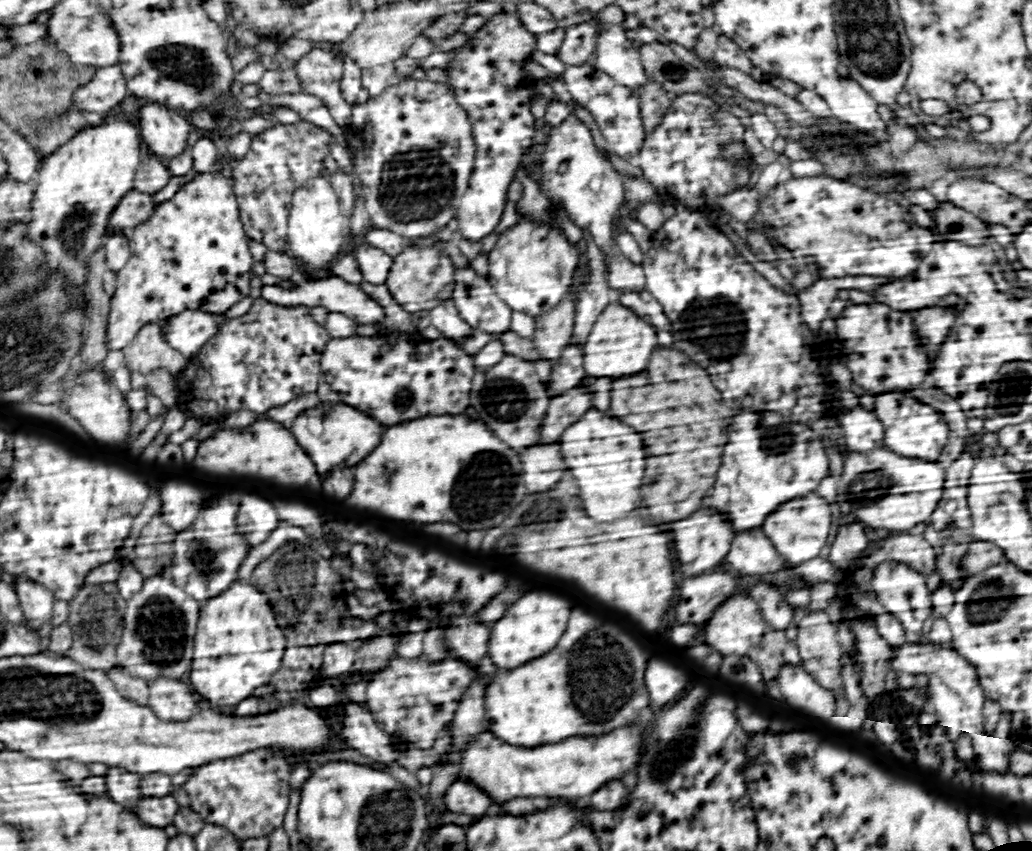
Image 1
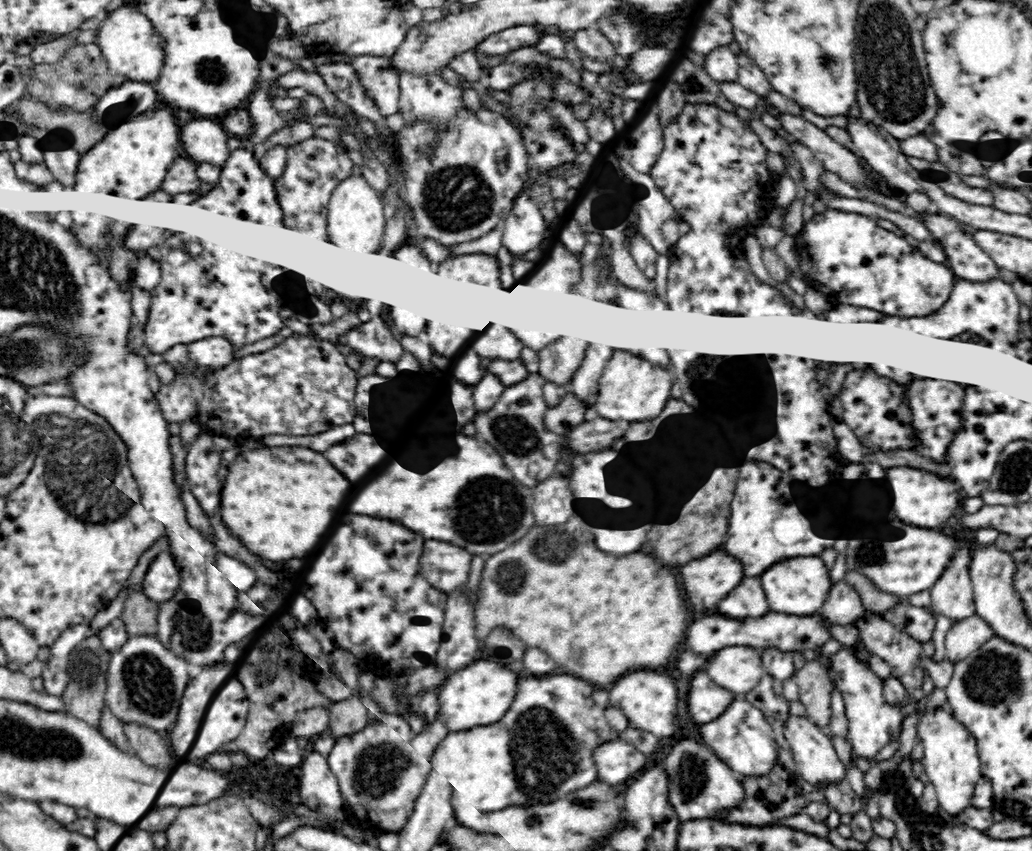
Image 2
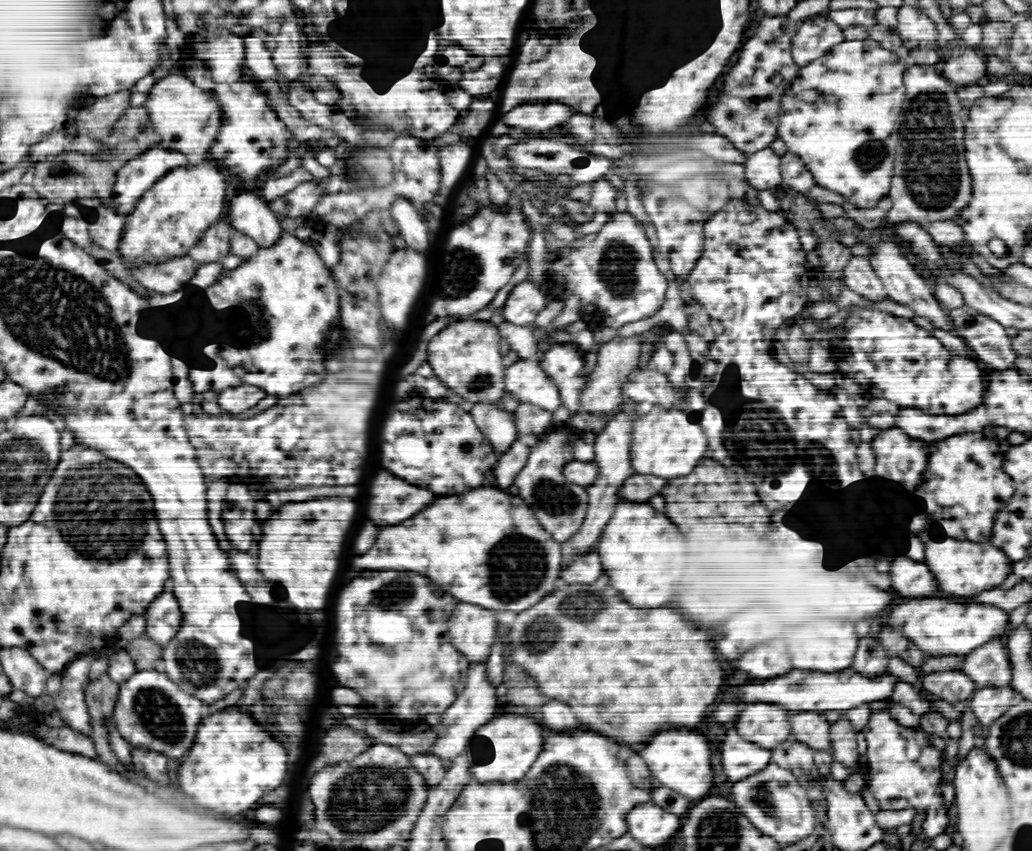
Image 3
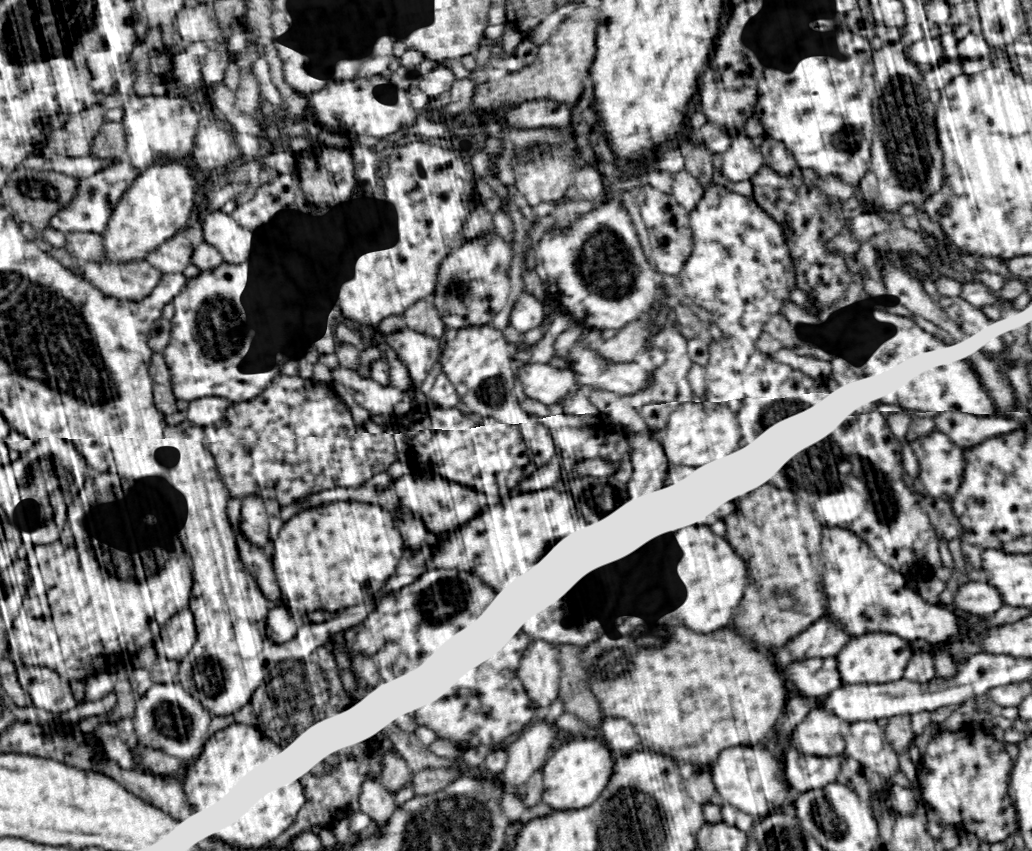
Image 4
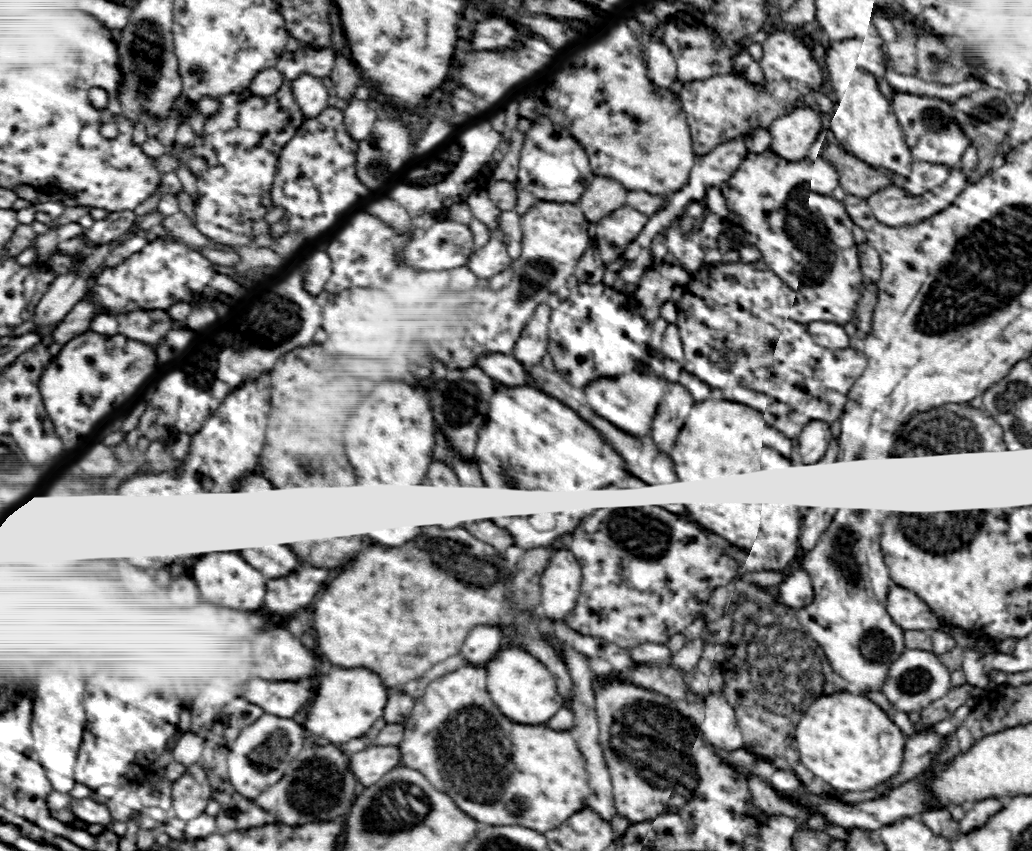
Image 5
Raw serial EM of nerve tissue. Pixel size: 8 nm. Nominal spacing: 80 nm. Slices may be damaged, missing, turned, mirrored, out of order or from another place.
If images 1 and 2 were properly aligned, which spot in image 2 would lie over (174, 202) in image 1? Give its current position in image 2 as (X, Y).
(209, 204)

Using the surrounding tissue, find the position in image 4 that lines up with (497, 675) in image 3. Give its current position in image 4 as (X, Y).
(564, 704)

